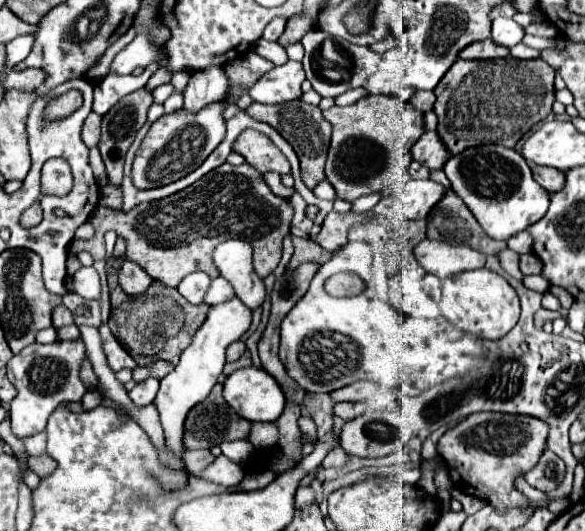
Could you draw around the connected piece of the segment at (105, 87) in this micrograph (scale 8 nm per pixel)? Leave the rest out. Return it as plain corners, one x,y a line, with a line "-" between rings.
157,61
151,63
140,76
114,76
108,74
102,82
94,86
94,112
104,116
120,98
142,88
148,79
159,69

